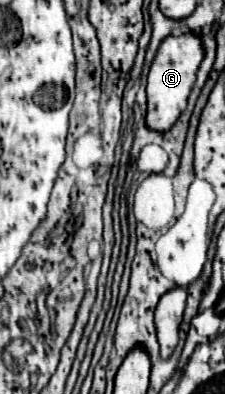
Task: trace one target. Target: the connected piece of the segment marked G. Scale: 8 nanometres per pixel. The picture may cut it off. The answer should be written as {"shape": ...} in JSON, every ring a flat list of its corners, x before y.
{"shape":[[184,33,180,37,166,37,158,47,156,59,148,73,148,113,146,113,146,127,158,133,166,133,178,121,182,111,186,109,188,95,196,81,196,71,204,59,202,41,196,35]]}

